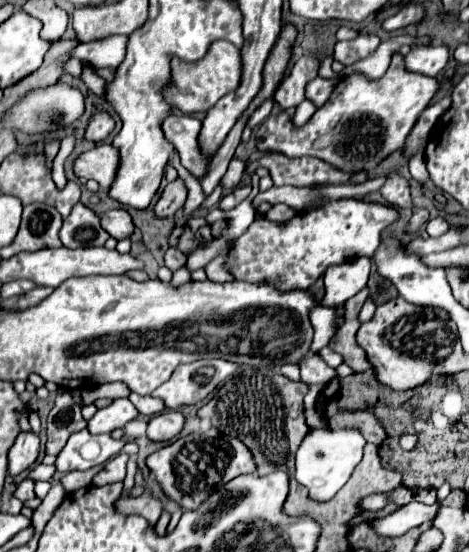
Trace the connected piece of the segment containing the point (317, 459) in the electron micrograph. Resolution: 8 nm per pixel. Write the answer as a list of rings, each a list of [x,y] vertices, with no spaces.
[[[314,408],[306,410],[306,424],[308,424],[308,434],[304,436],[296,452],[296,480],[310,490],[312,500],[326,502],[348,482],[350,474],[360,464],[366,440],[362,432],[354,426],[338,430],[330,428],[328,420],[320,416]]]

